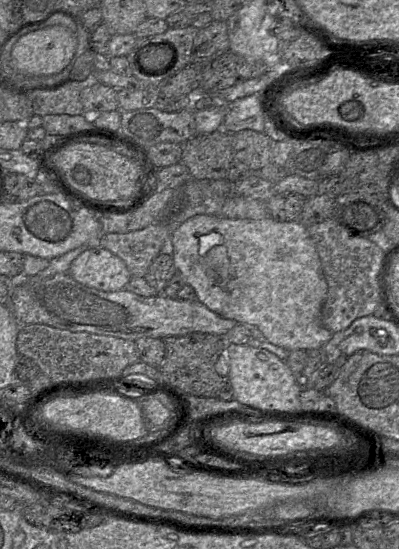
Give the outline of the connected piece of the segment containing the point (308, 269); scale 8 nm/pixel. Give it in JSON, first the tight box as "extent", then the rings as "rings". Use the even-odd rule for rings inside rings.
{"extent":[172,215,333,350],"rings":[[[196,215],[172,232],[174,246],[173,260],[177,272],[181,273],[185,283],[192,286],[197,294],[197,300],[207,308],[223,318],[235,320],[238,323],[249,323],[257,326],[265,339],[286,350],[315,349],[325,347],[333,337],[331,332],[322,323],[322,307],[327,297],[327,281],[323,274],[322,263],[312,238],[309,236],[307,226],[300,220],[278,221],[268,216],[263,219],[229,219],[221,215]]]}

